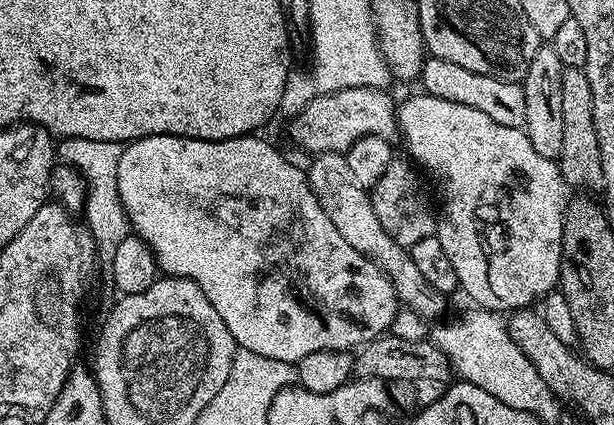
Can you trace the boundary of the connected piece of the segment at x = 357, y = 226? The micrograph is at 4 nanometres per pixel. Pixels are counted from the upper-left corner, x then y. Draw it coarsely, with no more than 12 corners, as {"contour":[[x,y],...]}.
{"contour":[[346,156],[306,170],[321,211],[381,267],[400,306],[438,320],[446,296],[381,227]]}

